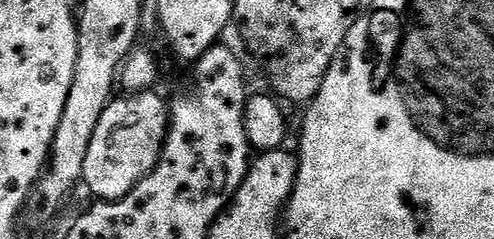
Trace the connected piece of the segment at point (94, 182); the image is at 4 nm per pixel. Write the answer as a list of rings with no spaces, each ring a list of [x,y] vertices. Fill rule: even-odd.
[[[155,89],[143,90],[137,94],[131,92],[123,96],[113,97],[108,107],[102,112],[102,120],[98,120],[98,128],[94,128],[94,136],[90,139],[90,148],[86,151],[83,185],[93,194],[93,199],[105,202],[117,202],[125,198],[141,180],[160,162],[160,153],[164,150],[164,142],[168,138],[170,125],[170,106]]]

